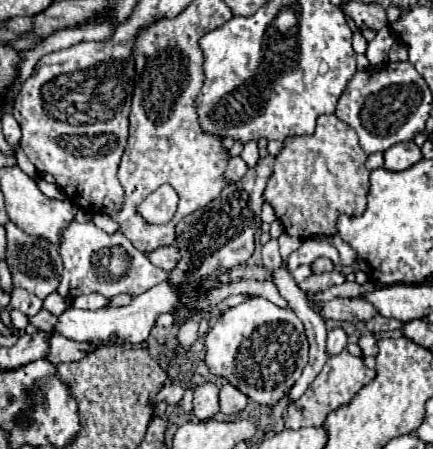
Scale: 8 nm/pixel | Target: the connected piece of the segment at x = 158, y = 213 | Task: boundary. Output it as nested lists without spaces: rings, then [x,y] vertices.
[[[163,184],[138,207],[138,212],[150,224],[166,224],[172,220],[178,206],[179,196],[169,184]]]

